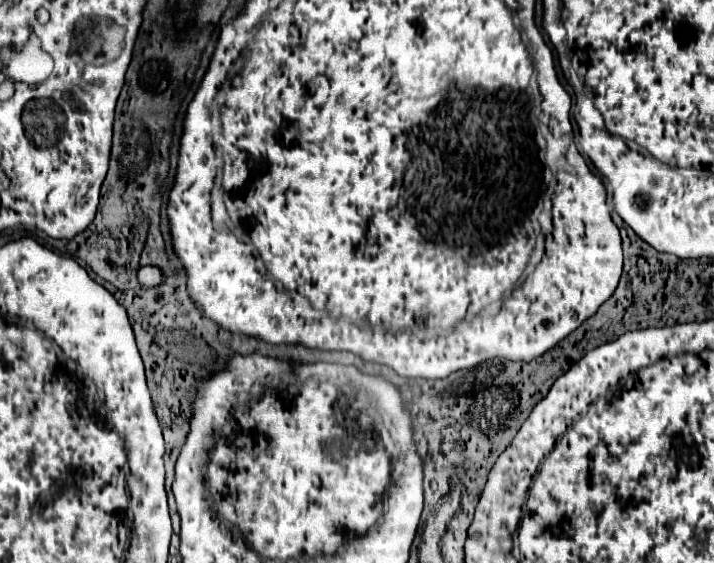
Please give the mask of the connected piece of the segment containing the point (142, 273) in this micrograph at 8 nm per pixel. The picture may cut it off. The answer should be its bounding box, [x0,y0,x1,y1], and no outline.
[139,266,163,288]

